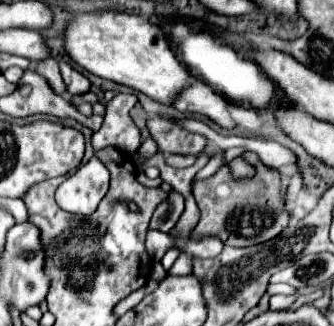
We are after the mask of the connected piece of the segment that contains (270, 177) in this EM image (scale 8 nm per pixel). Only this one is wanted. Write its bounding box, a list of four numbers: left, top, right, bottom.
[193,151,291,247]

